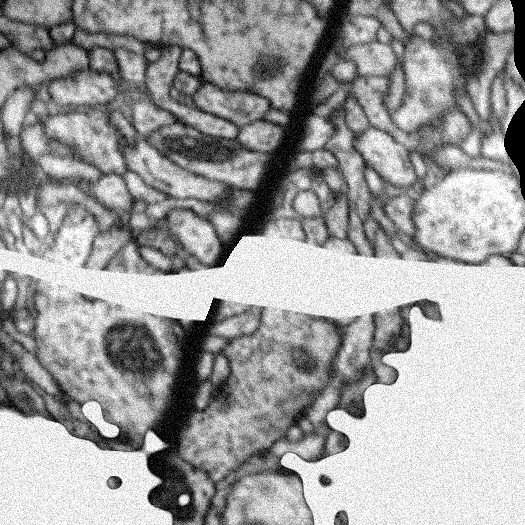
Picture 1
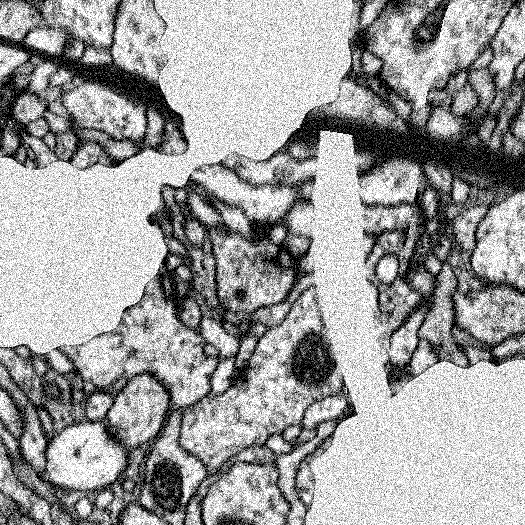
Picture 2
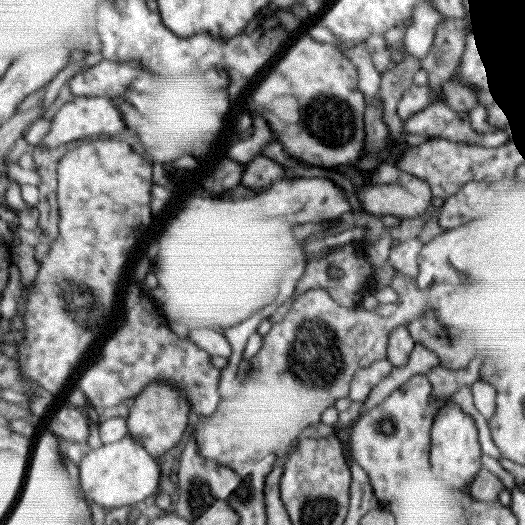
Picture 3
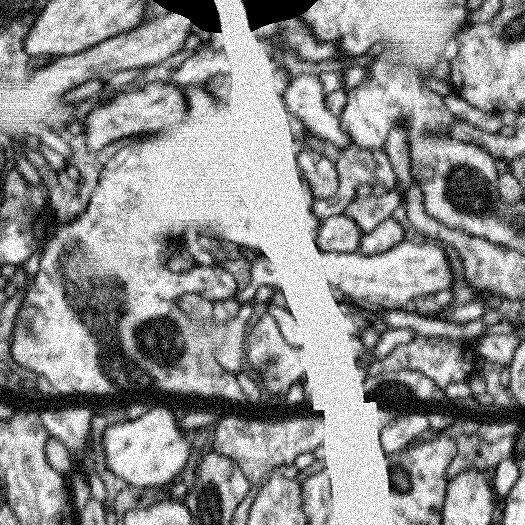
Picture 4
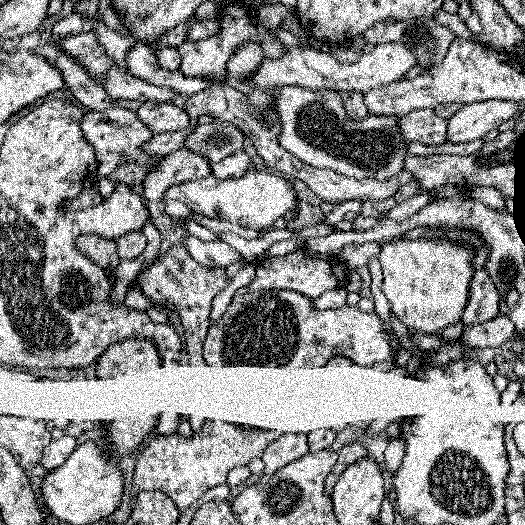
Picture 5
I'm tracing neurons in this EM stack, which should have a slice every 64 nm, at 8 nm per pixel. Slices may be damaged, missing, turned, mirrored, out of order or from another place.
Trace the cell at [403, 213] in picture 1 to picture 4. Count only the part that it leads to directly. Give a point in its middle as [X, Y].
[499, 349]

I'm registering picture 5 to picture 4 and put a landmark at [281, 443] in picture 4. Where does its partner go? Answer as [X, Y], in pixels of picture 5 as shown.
[211, 463]

